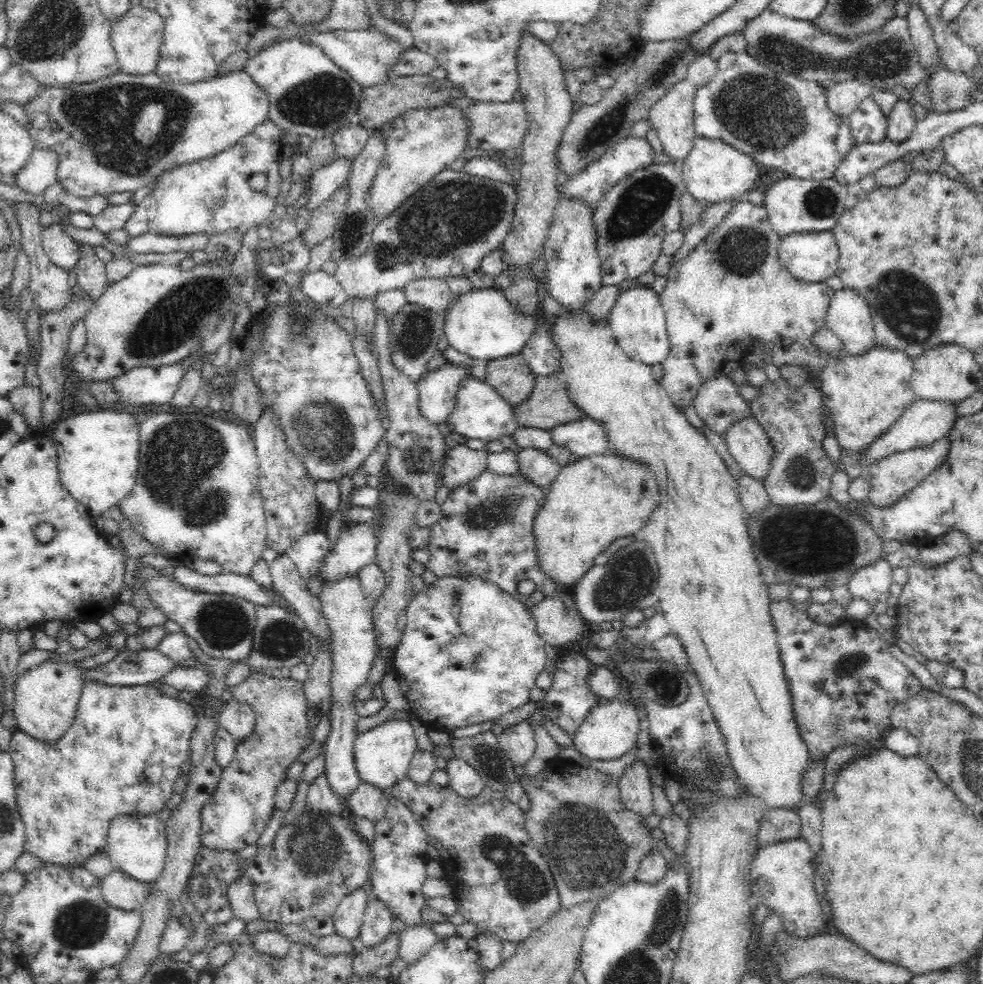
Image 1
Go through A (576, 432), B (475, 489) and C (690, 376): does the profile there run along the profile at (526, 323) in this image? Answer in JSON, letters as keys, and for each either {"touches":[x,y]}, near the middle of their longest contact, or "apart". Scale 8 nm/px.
{"A":"apart","B":"apart","C":"apart"}

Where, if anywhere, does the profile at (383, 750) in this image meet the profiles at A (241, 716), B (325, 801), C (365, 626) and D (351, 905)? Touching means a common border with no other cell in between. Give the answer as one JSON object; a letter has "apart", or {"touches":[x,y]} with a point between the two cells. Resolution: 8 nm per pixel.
{"A":"apart","B":"apart","C":{"touches":[354,757]},"D":"apart"}

